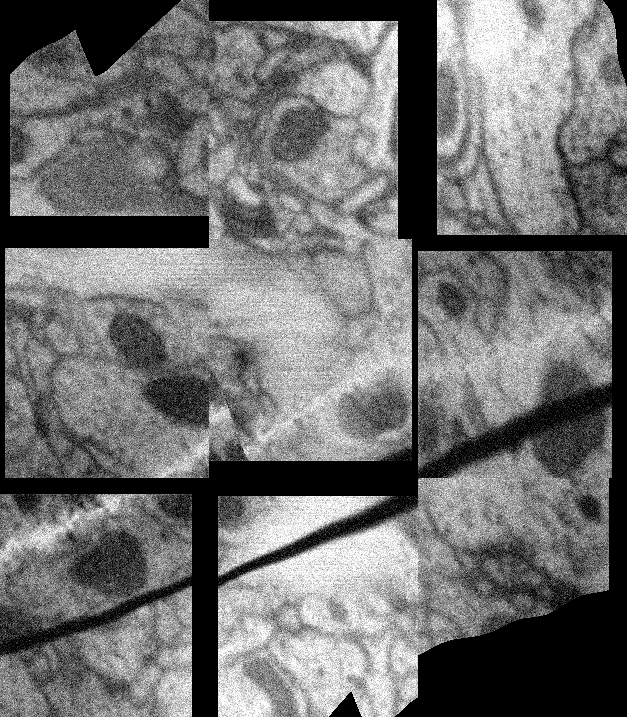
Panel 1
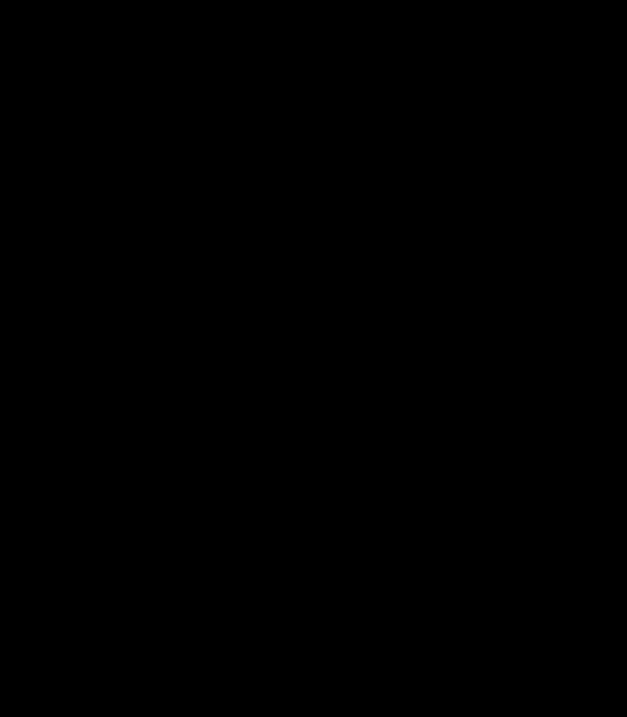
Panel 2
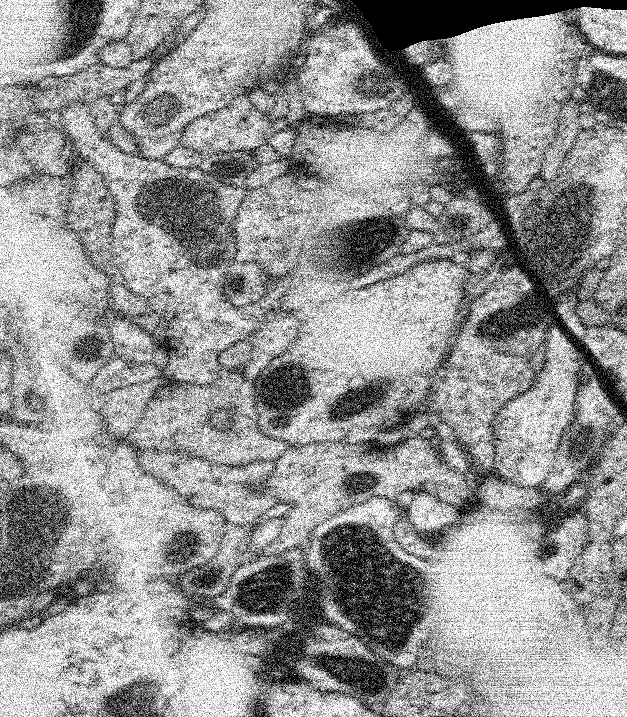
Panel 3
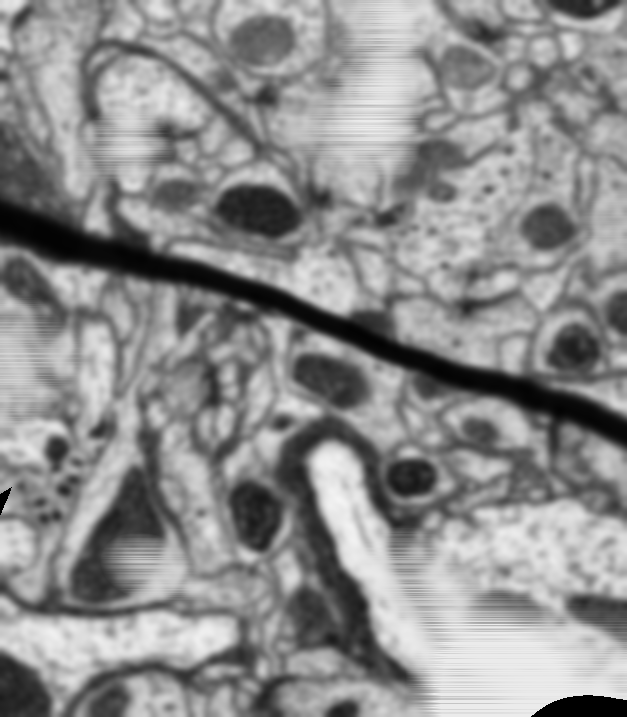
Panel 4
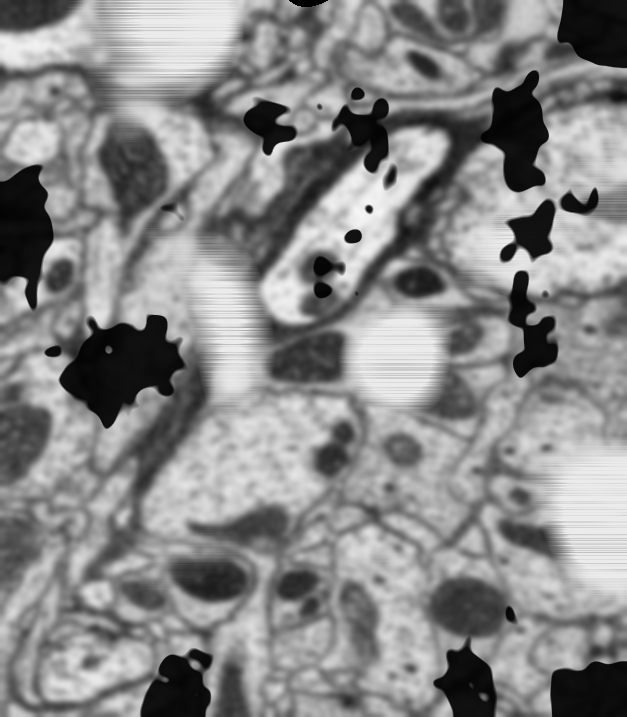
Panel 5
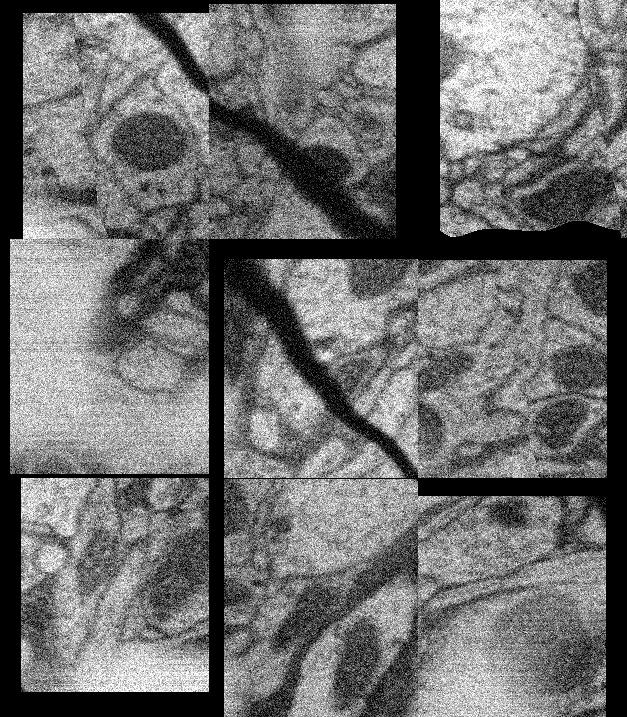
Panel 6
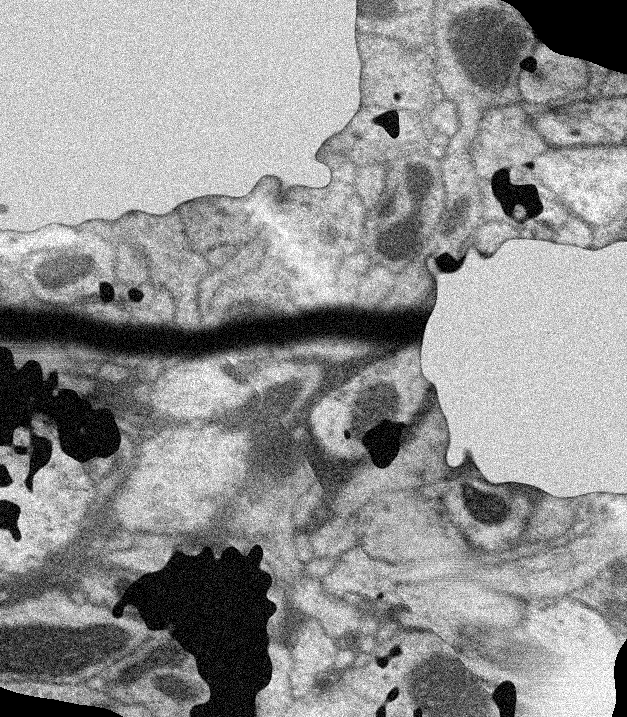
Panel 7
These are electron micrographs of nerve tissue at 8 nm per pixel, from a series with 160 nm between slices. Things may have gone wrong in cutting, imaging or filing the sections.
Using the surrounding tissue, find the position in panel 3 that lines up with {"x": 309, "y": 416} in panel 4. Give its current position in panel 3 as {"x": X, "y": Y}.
{"x": 362, "y": 526}

